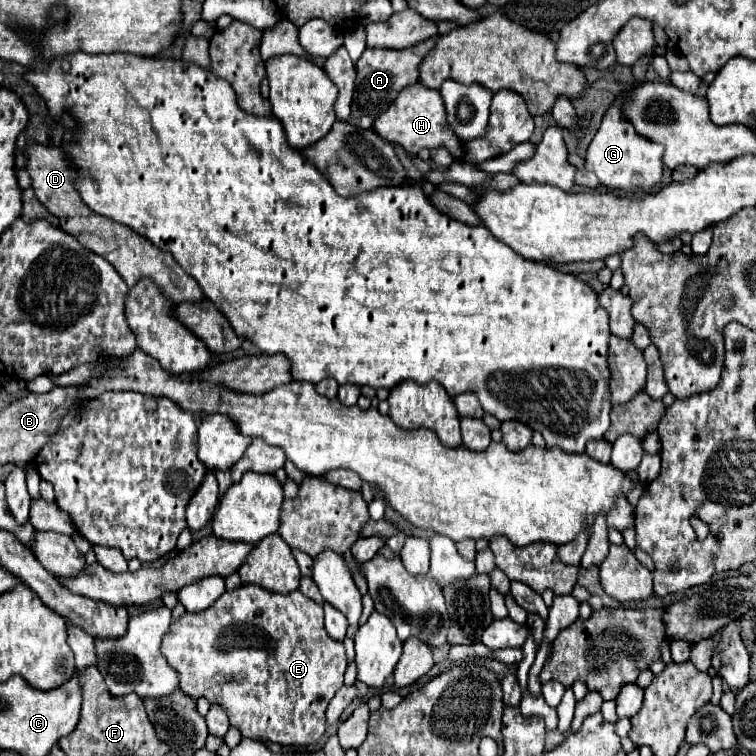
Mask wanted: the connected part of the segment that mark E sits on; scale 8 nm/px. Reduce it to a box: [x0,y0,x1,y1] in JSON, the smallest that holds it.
[160,584,346,746]

